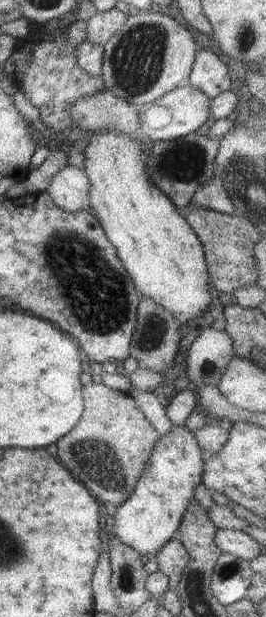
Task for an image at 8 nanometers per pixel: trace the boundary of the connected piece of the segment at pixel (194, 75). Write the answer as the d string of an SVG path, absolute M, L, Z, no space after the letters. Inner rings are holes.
M207 47L194 57L187 83L211 99L228 90L231 78L217 52Z

